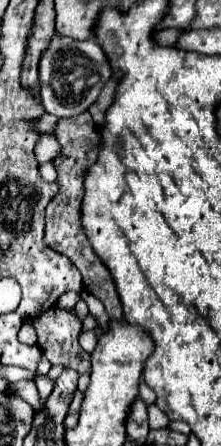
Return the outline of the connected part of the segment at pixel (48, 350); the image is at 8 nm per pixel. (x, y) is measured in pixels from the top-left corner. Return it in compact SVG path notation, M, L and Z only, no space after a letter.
M51 307L33 319L33 327L39 337L39 349L53 365L65 365L77 373L91 373L91 355L77 341L81 321L75 309Z

